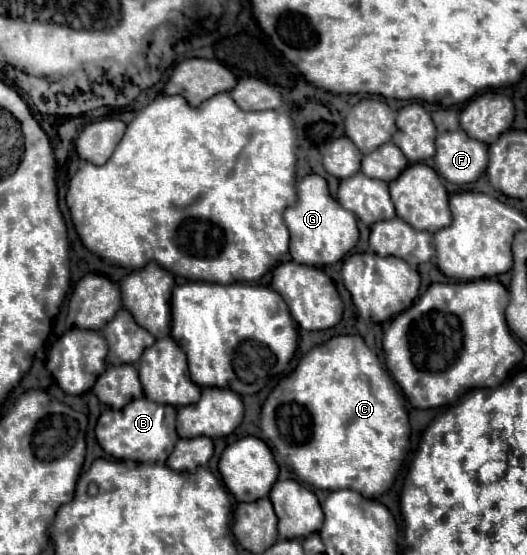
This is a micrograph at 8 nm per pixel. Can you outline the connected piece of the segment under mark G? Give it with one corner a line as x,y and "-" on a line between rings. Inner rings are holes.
318,174
304,176
298,184
298,204
284,212
284,222
290,232
290,256
298,264
328,266
342,260
358,242
358,222
354,214
342,208
328,190
328,182

